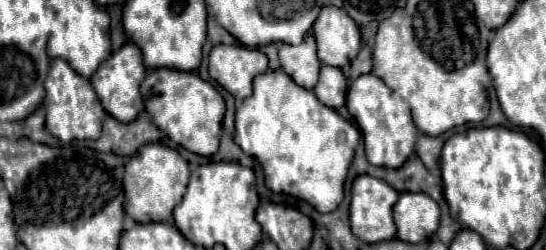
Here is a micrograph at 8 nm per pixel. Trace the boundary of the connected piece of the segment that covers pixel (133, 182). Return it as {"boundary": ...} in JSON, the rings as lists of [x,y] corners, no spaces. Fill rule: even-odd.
{"boundary":[[[144,145],[136,151],[134,157],[128,159],[124,167],[124,195],[126,203],[124,209],[126,213],[136,221],[136,223],[166,223],[172,219],[174,207],[182,201],[190,177],[188,161],[176,151],[166,145]]]}

